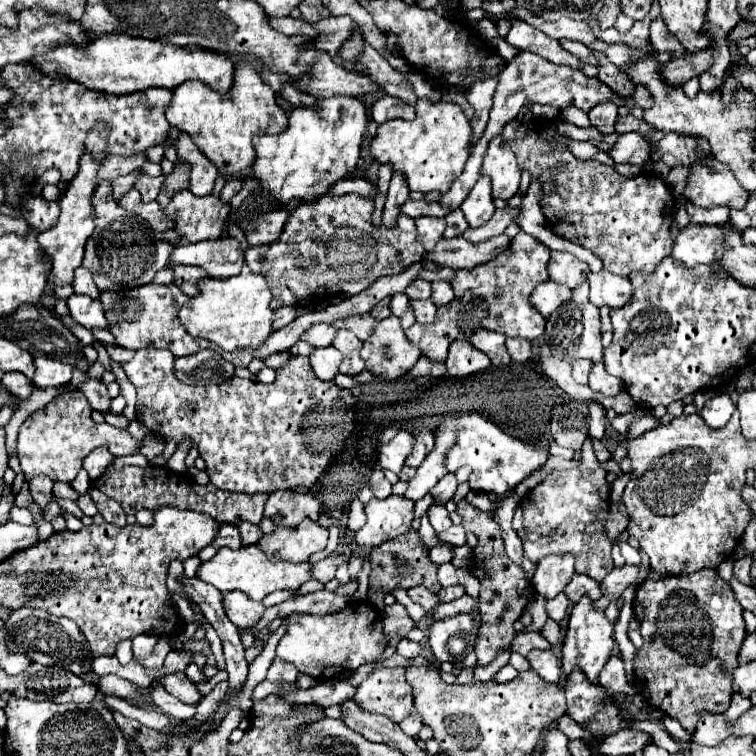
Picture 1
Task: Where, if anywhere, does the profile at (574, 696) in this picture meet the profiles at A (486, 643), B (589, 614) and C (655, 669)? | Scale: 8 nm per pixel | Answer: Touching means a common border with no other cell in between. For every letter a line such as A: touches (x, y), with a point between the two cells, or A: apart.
A: apart
B: touches (582, 673)
C: apart

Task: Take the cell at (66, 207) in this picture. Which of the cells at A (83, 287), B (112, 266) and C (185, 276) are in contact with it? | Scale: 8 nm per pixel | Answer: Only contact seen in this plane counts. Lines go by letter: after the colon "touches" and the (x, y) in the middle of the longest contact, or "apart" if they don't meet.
A: touches (73, 274)
B: touches (93, 222)
C: apart

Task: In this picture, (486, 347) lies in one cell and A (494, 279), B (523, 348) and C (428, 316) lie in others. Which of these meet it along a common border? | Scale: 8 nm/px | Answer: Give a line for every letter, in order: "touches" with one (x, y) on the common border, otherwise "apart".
A: touches (493, 331)
B: touches (506, 349)
C: apart

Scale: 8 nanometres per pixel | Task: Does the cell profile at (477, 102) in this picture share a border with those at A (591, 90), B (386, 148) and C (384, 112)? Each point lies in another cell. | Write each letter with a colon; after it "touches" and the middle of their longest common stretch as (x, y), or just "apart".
A: touches (489, 112)
B: touches (471, 133)
C: apart

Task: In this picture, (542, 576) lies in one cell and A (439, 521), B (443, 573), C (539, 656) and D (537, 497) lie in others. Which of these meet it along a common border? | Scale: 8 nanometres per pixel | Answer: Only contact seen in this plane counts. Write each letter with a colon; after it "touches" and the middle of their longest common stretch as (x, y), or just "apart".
A: apart
B: apart
C: apart
D: touches (560, 554)

